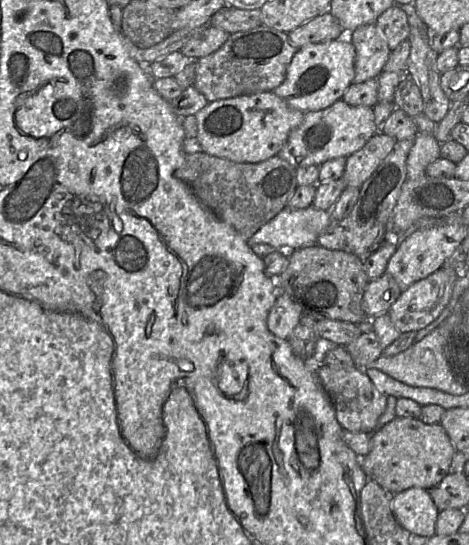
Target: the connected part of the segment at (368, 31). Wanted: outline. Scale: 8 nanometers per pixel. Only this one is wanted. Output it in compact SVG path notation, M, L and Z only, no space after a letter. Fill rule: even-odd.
M376 23L360 25L354 29L351 42L356 52L353 83L376 79L384 71L391 52Z

